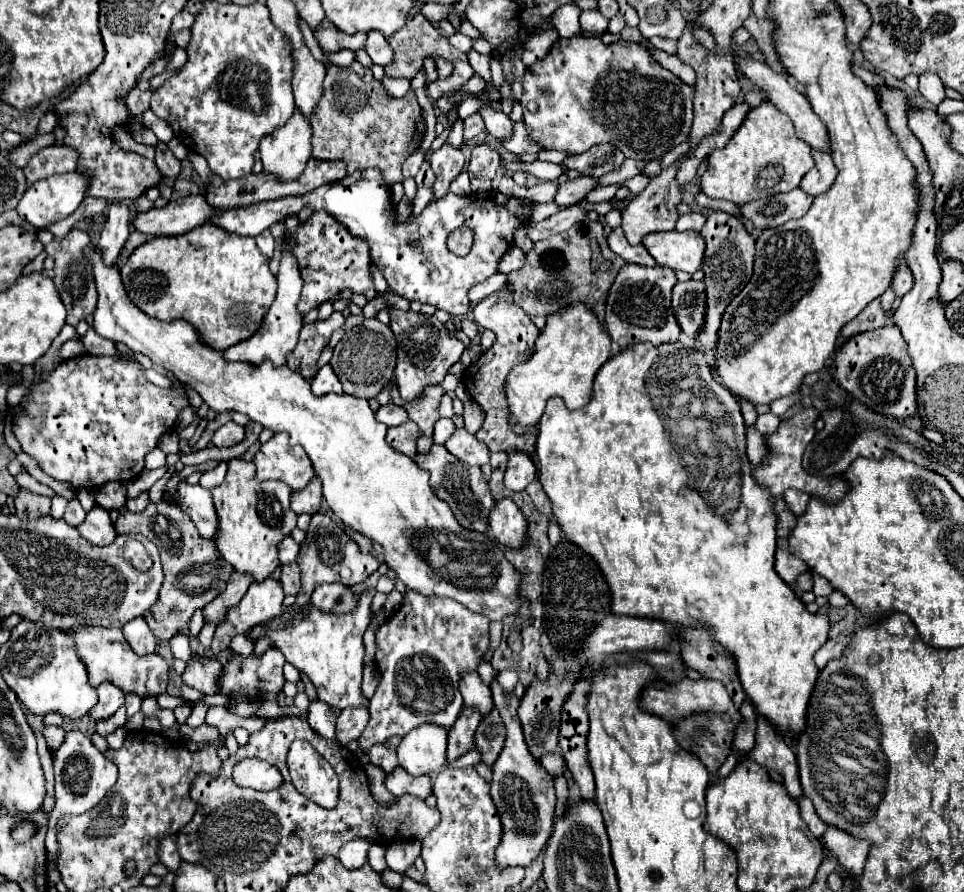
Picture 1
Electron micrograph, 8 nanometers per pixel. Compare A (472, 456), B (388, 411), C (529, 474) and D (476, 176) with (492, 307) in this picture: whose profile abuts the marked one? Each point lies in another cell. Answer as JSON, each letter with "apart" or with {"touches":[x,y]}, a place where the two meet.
{"A":{"touches":[483,443]},"B":"apart","C":{"touches":[524,452]},"D":"apart"}

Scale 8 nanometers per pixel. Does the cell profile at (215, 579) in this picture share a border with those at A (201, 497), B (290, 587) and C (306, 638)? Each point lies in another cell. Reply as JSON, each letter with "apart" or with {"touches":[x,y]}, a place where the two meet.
{"A":{"touches":[192,522]},"B":"apart","C":"apart"}

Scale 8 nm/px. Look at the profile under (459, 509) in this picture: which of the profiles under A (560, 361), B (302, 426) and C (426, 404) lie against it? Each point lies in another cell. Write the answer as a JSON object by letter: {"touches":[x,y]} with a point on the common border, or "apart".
{"A":"apart","B":{"touches":[443,500]},"C":{"touches":[426,452]}}

